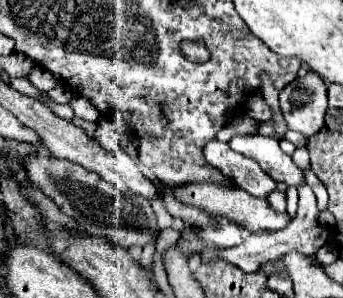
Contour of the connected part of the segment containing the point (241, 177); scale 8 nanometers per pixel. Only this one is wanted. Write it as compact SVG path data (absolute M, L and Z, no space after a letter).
M213 140L205 146L205 158L211 166L219 168L223 176L233 178L233 184L247 190L251 196L269 196L275 190L275 182L255 164L255 160L237 154L229 144Z

